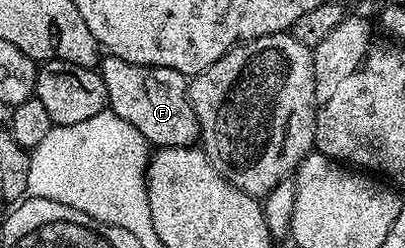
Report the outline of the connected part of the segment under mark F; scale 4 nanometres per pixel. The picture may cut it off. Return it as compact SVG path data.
M108 55L102 56L99 72L107 87L108 108L119 115L119 119L127 119L127 123L131 123L150 146L166 149L198 144L201 128L189 102L186 74L167 67L127 63Z

